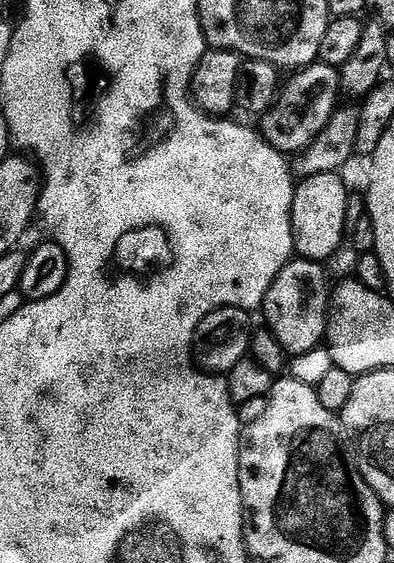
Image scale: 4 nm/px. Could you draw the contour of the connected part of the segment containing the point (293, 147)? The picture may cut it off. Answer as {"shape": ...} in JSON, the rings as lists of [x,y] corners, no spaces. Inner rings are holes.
{"shape":[[[314,63],[299,69],[292,81],[285,83],[276,104],[262,117],[262,135],[278,151],[285,154],[300,154],[311,146],[330,122],[341,103],[340,73],[329,64]]]}

